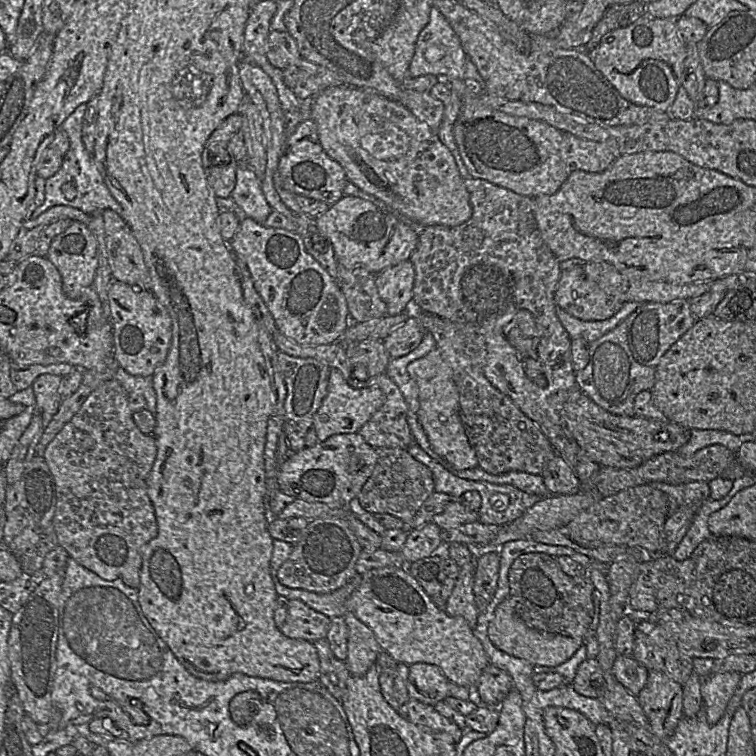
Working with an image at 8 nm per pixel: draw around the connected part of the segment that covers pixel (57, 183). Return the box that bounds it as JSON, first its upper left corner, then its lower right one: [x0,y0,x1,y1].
[31,104,122,219]

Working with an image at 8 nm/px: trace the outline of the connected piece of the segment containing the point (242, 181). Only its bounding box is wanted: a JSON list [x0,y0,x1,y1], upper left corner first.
[231,165,272,224]

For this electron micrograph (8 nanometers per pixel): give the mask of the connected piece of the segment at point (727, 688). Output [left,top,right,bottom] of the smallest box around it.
[701,672,741,725]

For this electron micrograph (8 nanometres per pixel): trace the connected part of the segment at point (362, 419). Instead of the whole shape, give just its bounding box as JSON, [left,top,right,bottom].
[313,368,384,441]

